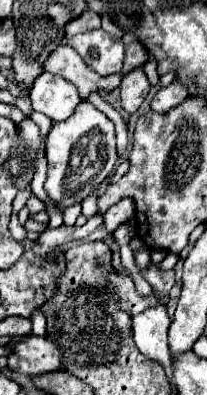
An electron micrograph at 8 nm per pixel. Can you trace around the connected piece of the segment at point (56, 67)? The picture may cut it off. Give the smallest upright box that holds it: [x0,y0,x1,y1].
[44,44,122,100]

